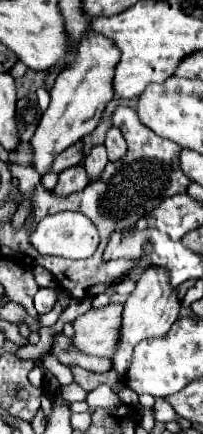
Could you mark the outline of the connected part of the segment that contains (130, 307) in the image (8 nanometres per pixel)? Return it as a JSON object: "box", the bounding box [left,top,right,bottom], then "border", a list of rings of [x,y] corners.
{"box":[113,268,181,378],"border":[[[149,268],[147,274],[141,276],[141,280],[137,282],[137,288],[133,290],[133,294],[127,298],[127,302],[123,306],[119,342],[117,342],[117,350],[113,354],[113,370],[121,378],[127,374],[127,366],[131,364],[131,354],[133,354],[133,348],[137,346],[137,342],[141,342],[145,338],[159,338],[159,336],[167,334],[169,328],[179,318],[179,310],[181,310],[181,304],[177,298],[177,290],[169,286],[165,270]]]}

